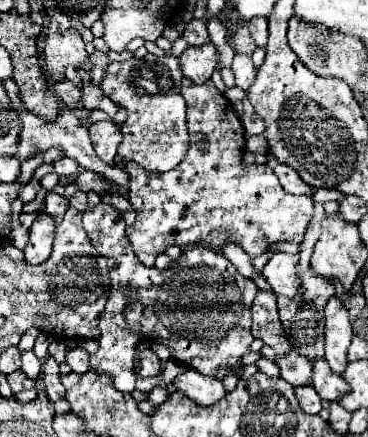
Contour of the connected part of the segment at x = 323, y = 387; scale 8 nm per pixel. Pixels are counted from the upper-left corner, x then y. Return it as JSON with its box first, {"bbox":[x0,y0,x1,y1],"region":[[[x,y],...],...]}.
{"bbox":[312,359,348,401],"region":[[[324,359],[314,361],[314,377],[312,377],[312,381],[314,381],[312,385],[314,385],[316,393],[322,399],[328,399],[328,401],[336,401],[342,395],[346,395],[346,391],[348,391],[346,381],[342,379],[342,375],[334,373]]]}

